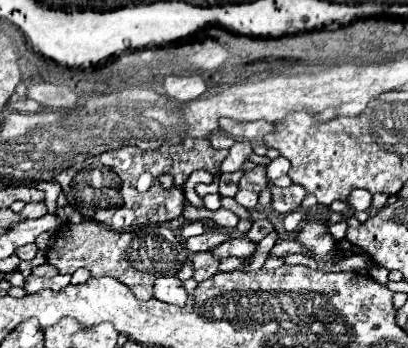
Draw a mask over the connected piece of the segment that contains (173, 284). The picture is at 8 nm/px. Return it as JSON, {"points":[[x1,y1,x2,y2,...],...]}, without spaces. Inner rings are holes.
{"points":[[159,277,159,279,155,279,153,297,163,303,183,305,187,301,187,291,183,289,183,285,177,277]]}

